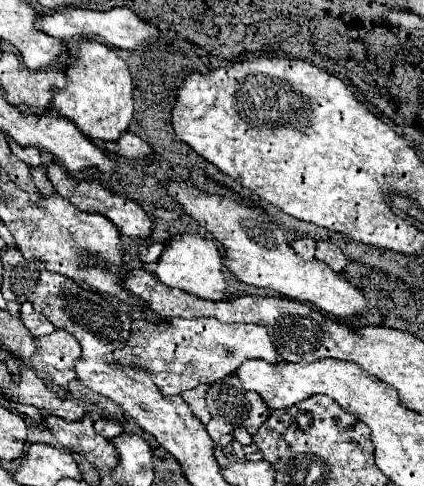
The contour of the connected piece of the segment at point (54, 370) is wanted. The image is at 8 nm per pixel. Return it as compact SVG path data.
M55 329L51 335L39 337L35 341L37 341L37 353L29 361L29 365L35 371L51 375L53 381L61 387L67 387L69 381L77 379L75 363L79 361L81 347L71 333Z

